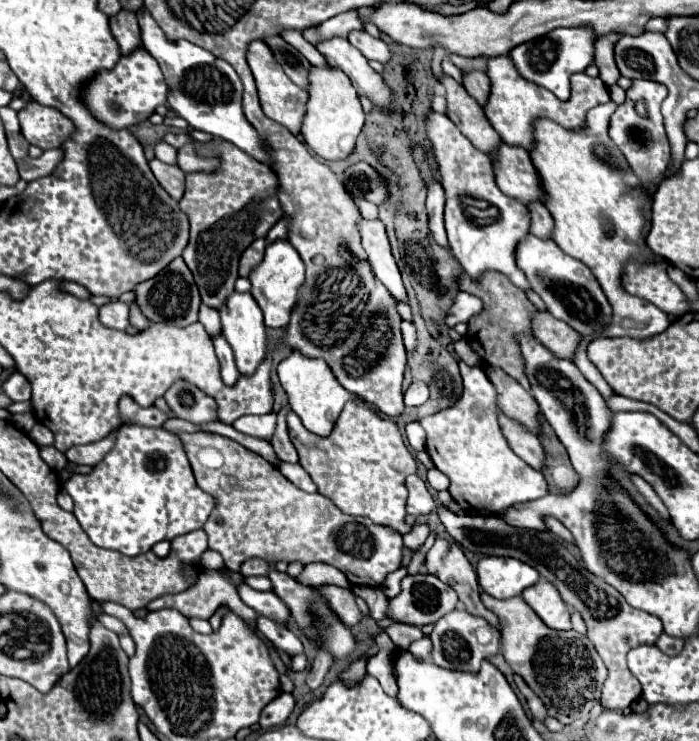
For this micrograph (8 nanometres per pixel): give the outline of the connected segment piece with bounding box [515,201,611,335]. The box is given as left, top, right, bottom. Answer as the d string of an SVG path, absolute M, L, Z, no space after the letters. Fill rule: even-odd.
M539 201L529 203L527 209L529 209L529 217L531 217L529 231L533 235L529 233L517 245L517 249L515 249L517 267L525 273L531 289L543 299L543 303L547 305L547 311L551 315L557 315L557 319L565 319L565 323L569 323L581 335L599 333L611 319L611 305L609 305L603 289L599 287L597 279L593 277L593 273L589 271L587 265L569 257L567 253L563 253L559 249L559 245L553 239L549 239L551 229L553 229L553 219L551 219L549 211L545 211L545 207Z

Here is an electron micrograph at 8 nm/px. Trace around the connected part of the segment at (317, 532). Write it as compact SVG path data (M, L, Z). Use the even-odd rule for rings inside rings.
M179 433L179 439L193 467L197 485L215 499L215 509L211 511L203 529L209 537L209 547L223 555L225 567L229 571L239 573L241 563L253 557L259 557L267 563L299 561L303 565L309 565L319 561L343 571L349 583L353 585L377 587L383 583L387 573L393 573L399 569L403 539L395 531L389 531L387 527L377 527L375 523L371 523L371 519L343 513L331 499L325 499L321 493L301 491L299 487L289 483L275 465L267 463L261 455L245 449L243 445L227 437L221 437L215 433ZM349 523L351 523L351 541L337 541L337 535L345 531Z

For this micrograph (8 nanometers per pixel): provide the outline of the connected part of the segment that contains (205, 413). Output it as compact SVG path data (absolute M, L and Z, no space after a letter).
M175 381L165 391L163 397L165 397L169 409L179 419L191 421L195 425L217 421L217 403L215 403L215 399L209 397L209 395L205 395L193 383Z

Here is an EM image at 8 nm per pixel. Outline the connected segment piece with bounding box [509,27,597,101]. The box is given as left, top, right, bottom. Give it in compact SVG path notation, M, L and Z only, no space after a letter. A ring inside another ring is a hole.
M561 27L561 29L553 29L551 33L535 39L535 41L517 45L509 53L509 57L513 59L515 67L519 69L519 73L525 79L529 79L537 85L543 85L545 89L555 93L561 101L567 101L569 95L571 95L569 77L573 73L585 71L593 63L595 41L597 41L597 35L591 27Z

